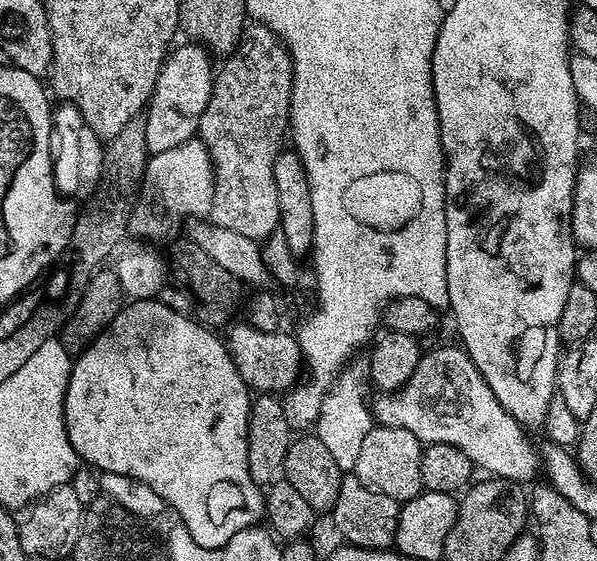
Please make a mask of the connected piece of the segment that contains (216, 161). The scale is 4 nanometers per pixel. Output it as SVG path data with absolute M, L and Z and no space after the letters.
M252 23L240 37L236 52L227 58L224 66L219 66L212 82L212 98L202 111L199 140L203 141L212 156L212 169L216 173L216 186L210 214L211 224L238 231L250 239L263 242L280 228L280 208L278 207L278 187L274 183L274 159L285 148L290 133L288 108L292 98L292 54L284 40L270 27Z

